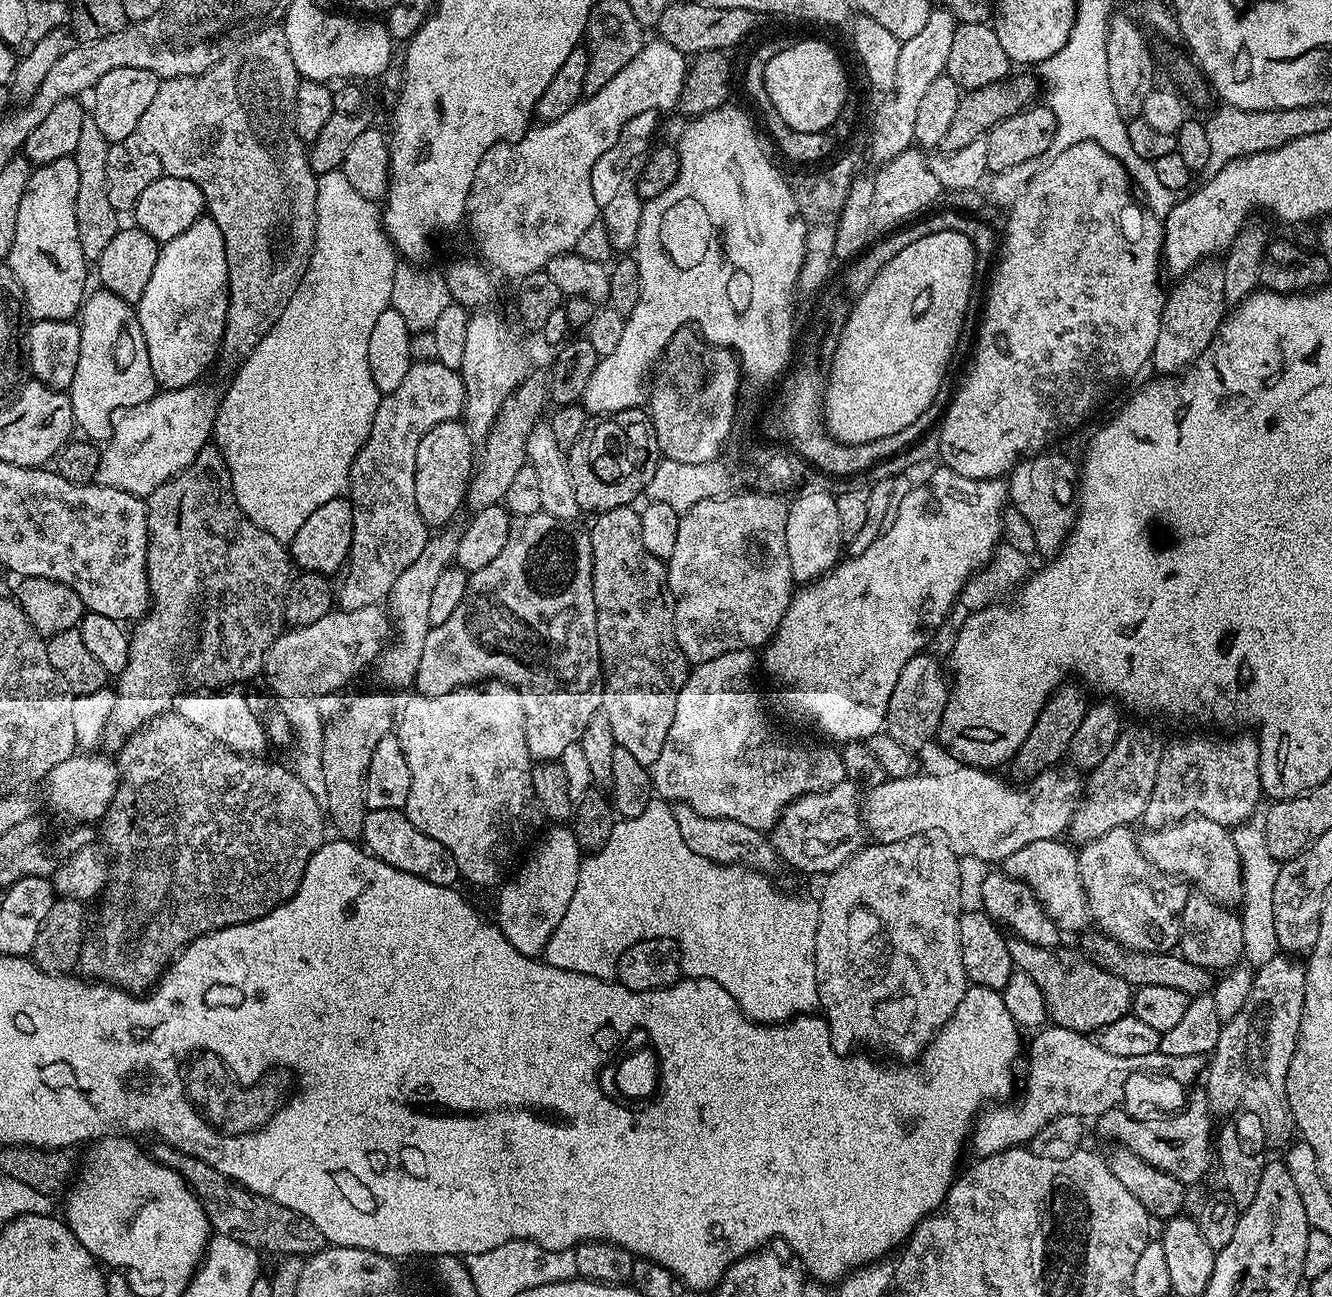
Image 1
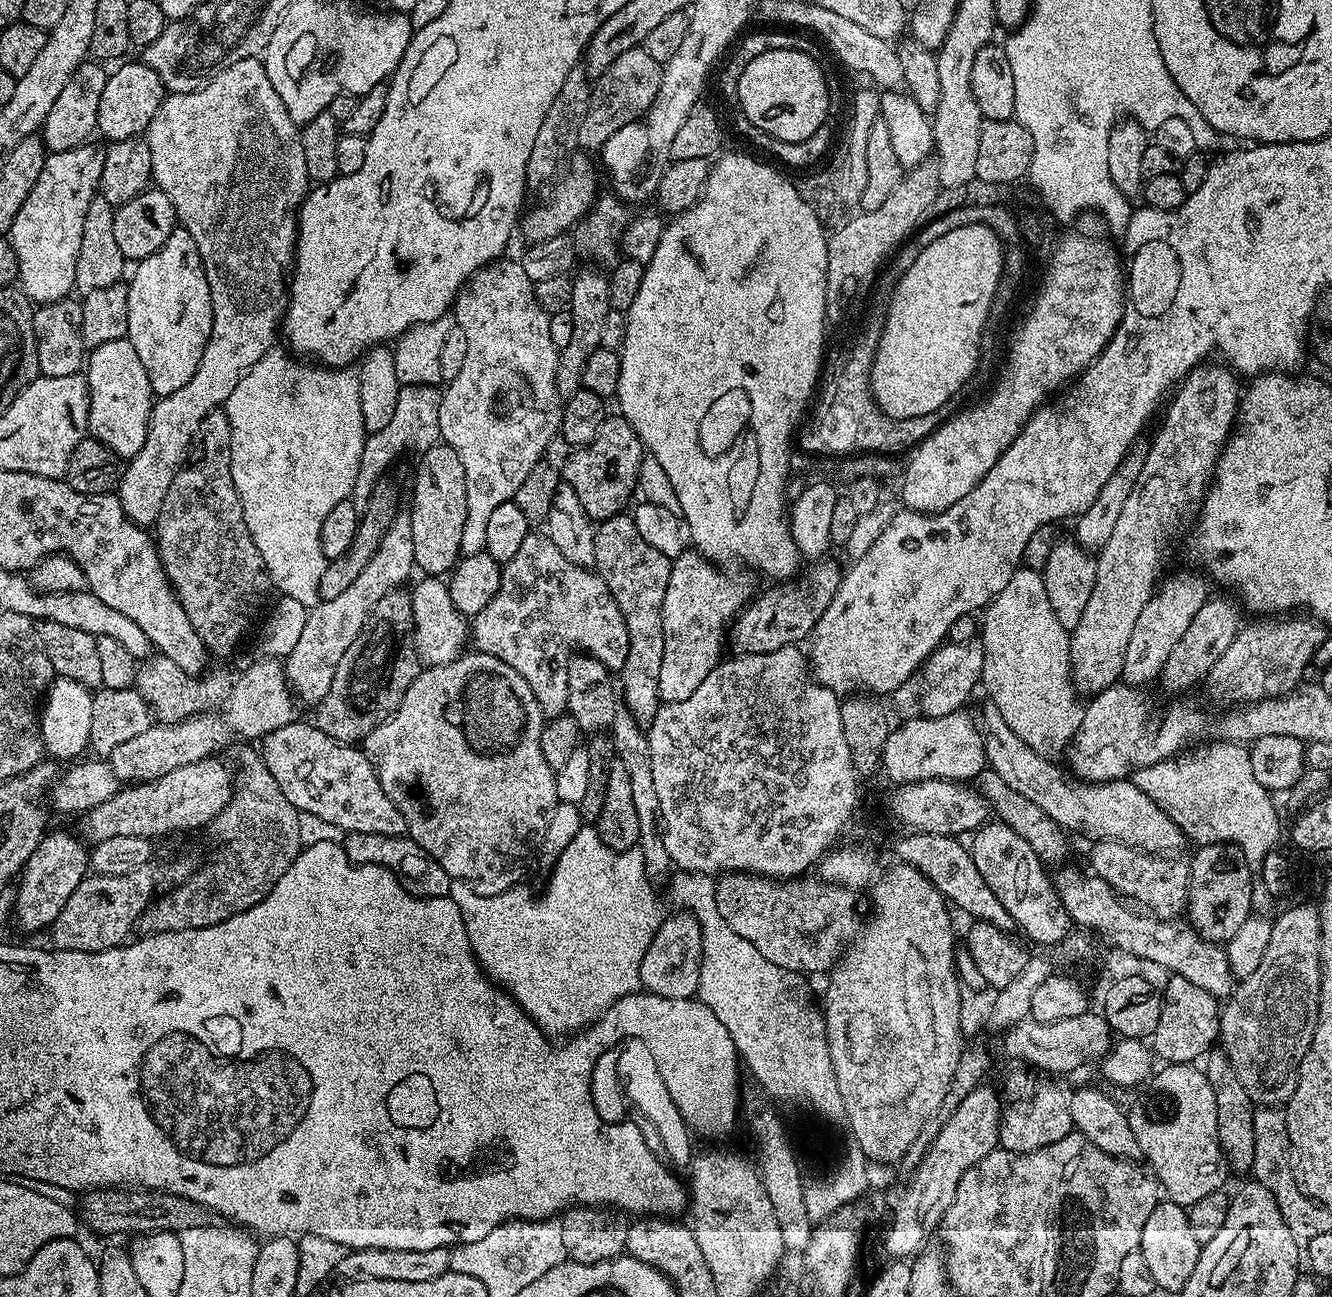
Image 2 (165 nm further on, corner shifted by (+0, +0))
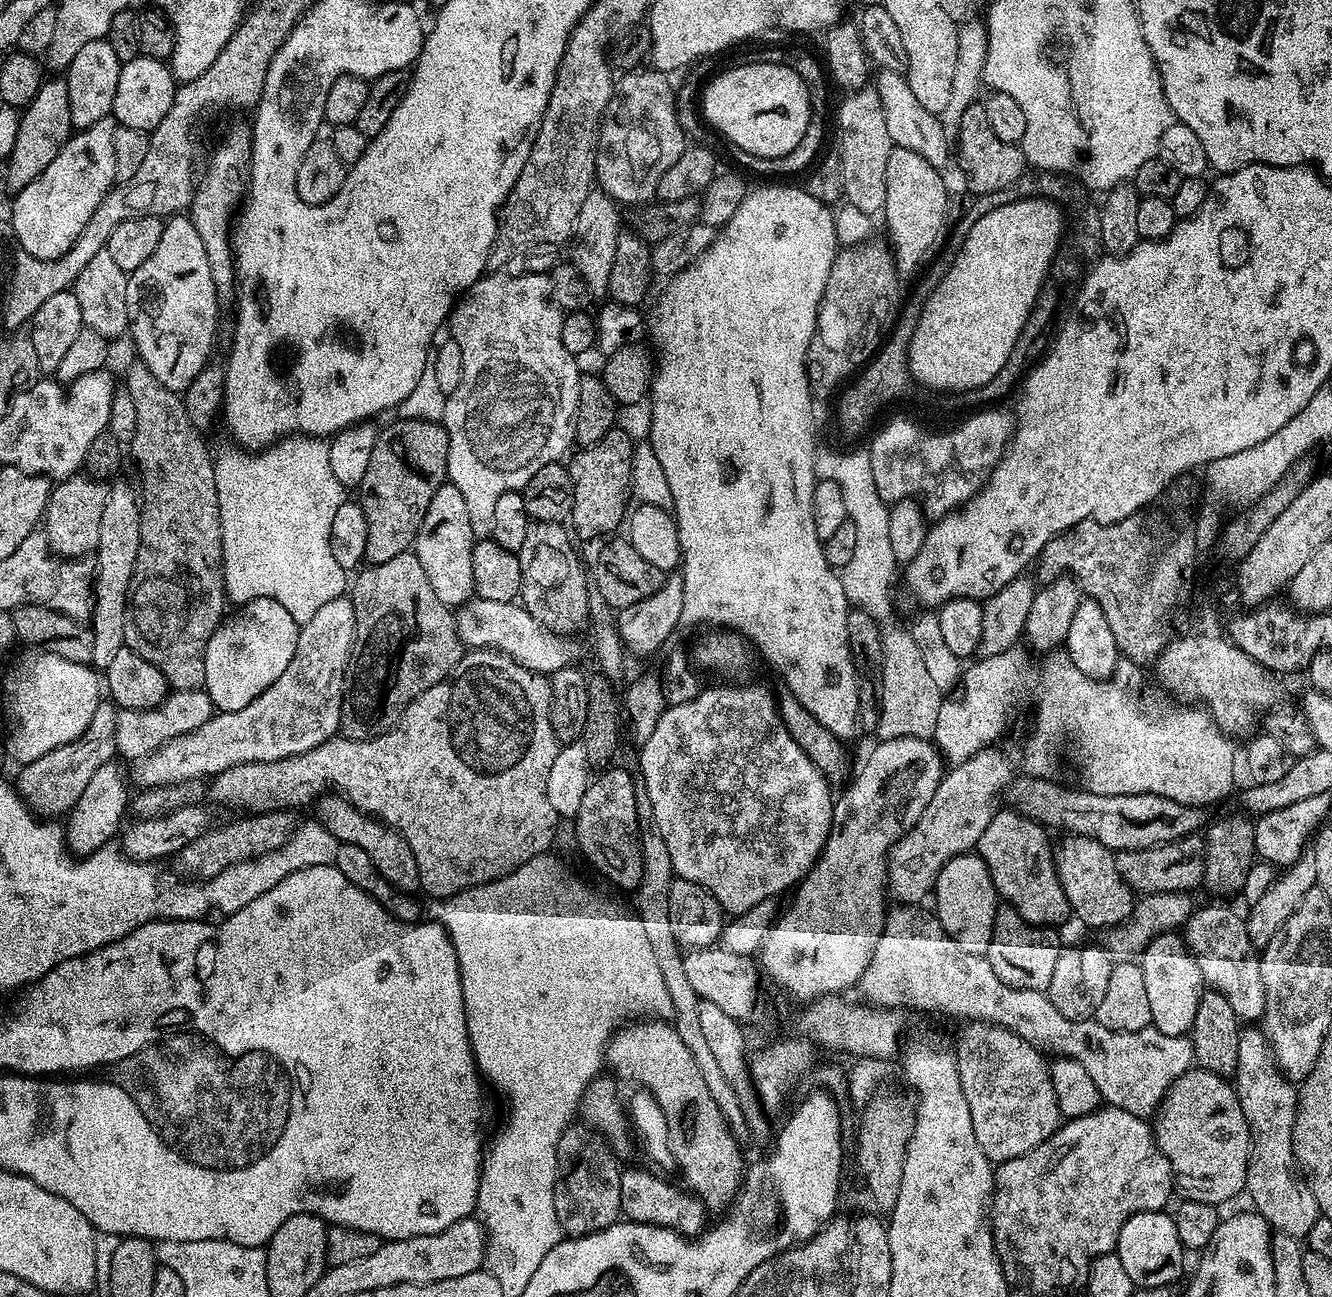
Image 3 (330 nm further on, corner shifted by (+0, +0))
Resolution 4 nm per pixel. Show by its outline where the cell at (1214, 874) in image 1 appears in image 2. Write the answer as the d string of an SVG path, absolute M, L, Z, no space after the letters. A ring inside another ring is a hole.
M990 702L985 703L985 708L980 712L978 727L984 738L984 759L987 767L993 768L1006 781L1006 786L1010 786L1010 790L1022 794L1022 798L1030 798L1034 806L1046 810L1046 814L1054 818L1054 822L1058 822L1060 827L1069 833L1077 832L1080 836L1089 836L1089 841L1092 842L1117 840L1153 854L1172 854L1175 853L1175 848L1186 844L1184 829L1167 812L1161 810L1131 779L1111 780L1109 784L1090 784L1075 778L1063 767L1060 769L1058 765L1051 764L1048 761L1051 759L1045 753L1035 752L1033 748L1026 746L1022 738L1018 738L1018 734L1014 734L1014 730L1006 726L1006 718L1002 718L1000 711Z

